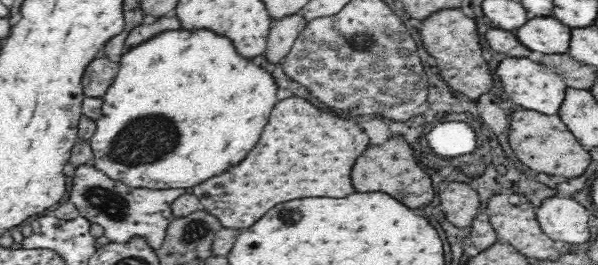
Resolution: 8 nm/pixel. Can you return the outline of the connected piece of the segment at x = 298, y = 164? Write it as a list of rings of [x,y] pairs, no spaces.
[[[287,98],[275,104],[269,124],[265,124],[265,130],[261,134],[261,140],[249,152],[249,156],[238,165],[233,165],[227,172],[194,186],[193,192],[201,201],[202,210],[213,213],[222,227],[228,230],[243,230],[256,224],[275,204],[285,200],[305,196],[341,198],[353,194],[355,190],[351,184],[351,170],[355,160],[368,146],[369,137],[365,131],[357,128],[357,124],[321,112],[303,98]]]

